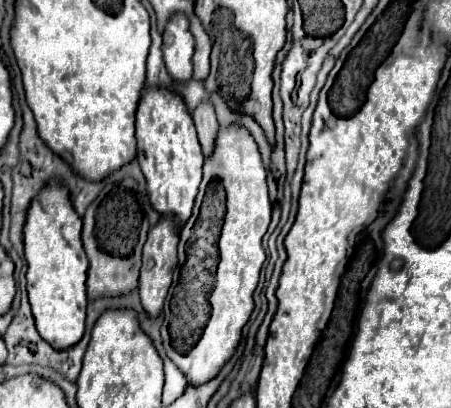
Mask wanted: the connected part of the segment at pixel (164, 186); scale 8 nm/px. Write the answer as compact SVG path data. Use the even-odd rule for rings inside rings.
M145 84L141 90L141 104L137 106L135 138L139 164L147 178L147 190L153 208L159 214L173 214L183 226L191 216L203 166L203 152L197 140L195 124L183 98L169 88Z

